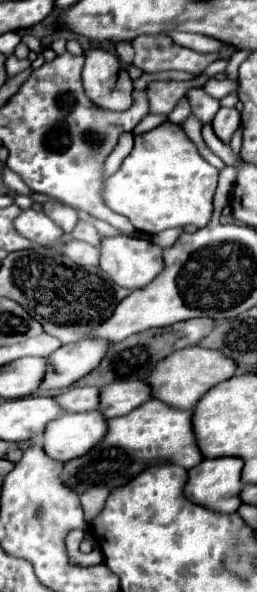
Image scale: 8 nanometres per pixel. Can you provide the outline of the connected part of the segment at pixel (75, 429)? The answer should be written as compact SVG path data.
M98 411L64 413L42 433L42 449L50 459L66 461L92 449L106 433L106 419Z

